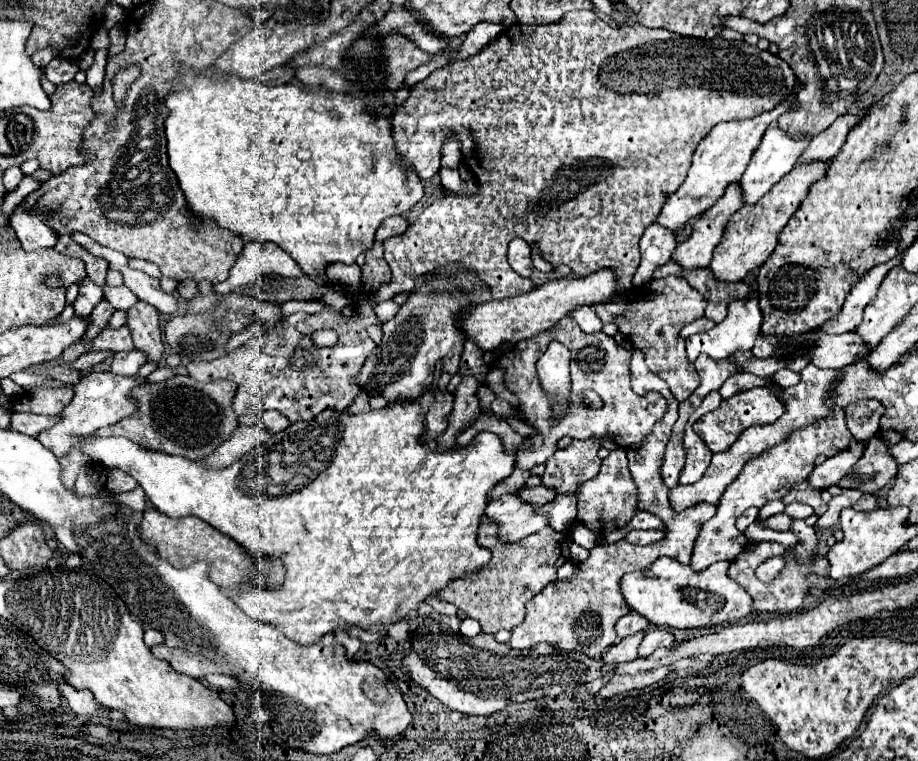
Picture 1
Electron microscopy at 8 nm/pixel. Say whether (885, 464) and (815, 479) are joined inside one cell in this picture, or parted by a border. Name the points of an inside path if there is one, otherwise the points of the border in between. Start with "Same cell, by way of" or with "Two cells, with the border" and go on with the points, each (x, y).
Two cells, with the border (836, 485), (843, 477), (848, 475), (848, 472), (851, 472), (856, 462), (864, 455), (868, 441)

